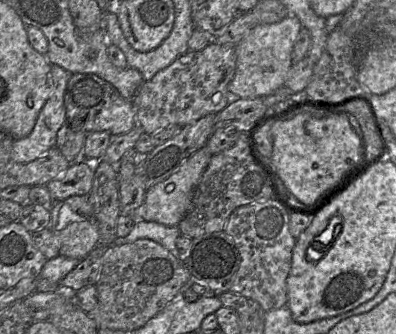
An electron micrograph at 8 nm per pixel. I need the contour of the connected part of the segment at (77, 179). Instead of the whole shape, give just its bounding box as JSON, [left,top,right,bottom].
[46,156,95,201]

